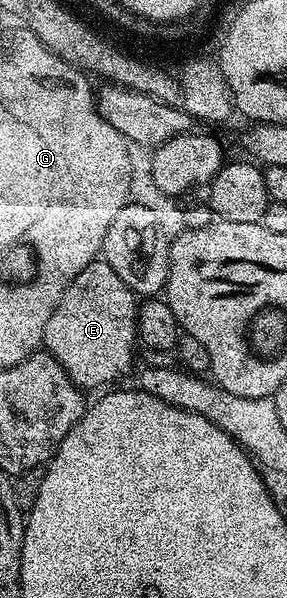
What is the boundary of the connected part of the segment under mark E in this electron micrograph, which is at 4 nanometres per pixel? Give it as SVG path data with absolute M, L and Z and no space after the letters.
M96 260L71 281L69 288L65 288L65 296L61 296L57 308L53 308L53 316L49 316L49 324L45 324L42 349L62 364L69 380L73 380L73 384L80 390L98 391L110 387L115 384L110 382L115 382L122 374L130 372L131 361L137 358L135 346L137 347L138 321L137 295L127 287L125 280L121 280L121 276L117 276L117 272L113 272L113 268L109 268L107 262Z

